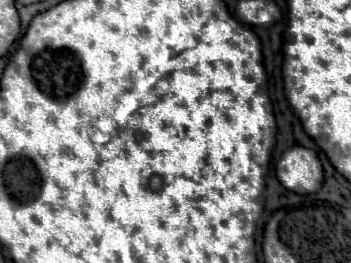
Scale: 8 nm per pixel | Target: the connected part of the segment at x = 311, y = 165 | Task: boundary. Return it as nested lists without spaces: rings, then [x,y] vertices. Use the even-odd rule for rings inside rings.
[[[294,145],[278,159],[276,177],[286,189],[306,195],[316,193],[322,187],[324,171],[314,149]]]

